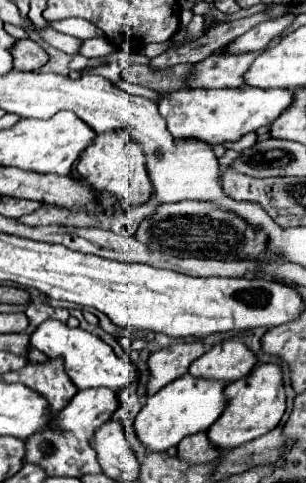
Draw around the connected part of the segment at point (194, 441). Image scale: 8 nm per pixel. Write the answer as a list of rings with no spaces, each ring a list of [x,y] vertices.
[[[194,435],[194,437],[186,437],[186,441],[182,441],[178,445],[178,459],[188,461],[188,463],[212,463],[216,461],[220,455],[218,449],[212,449],[210,441],[206,441],[206,435]]]

